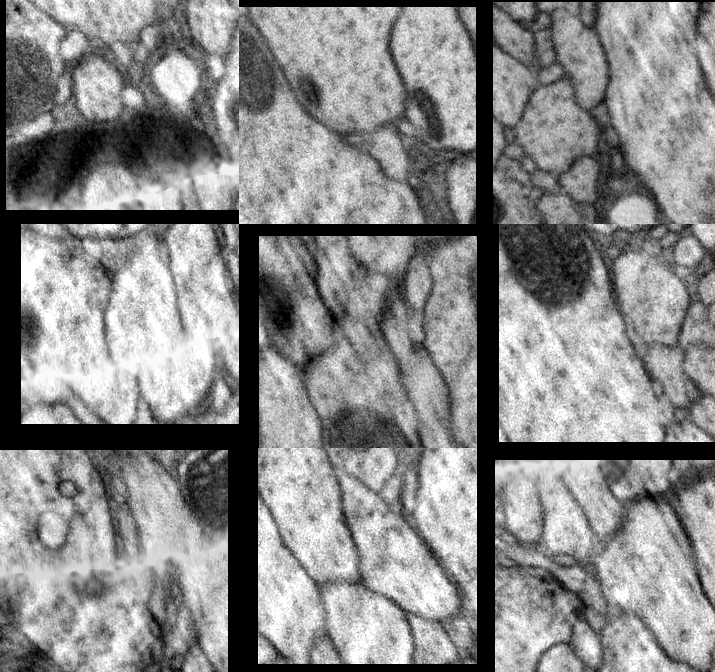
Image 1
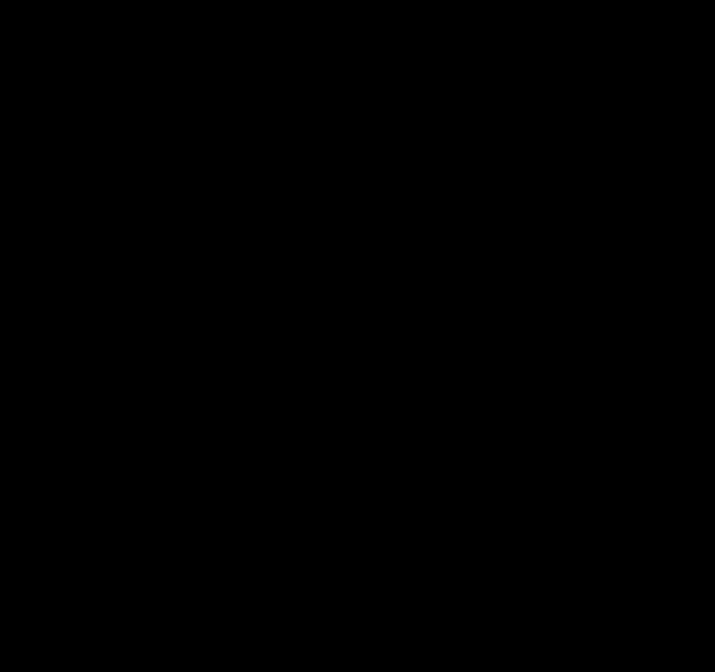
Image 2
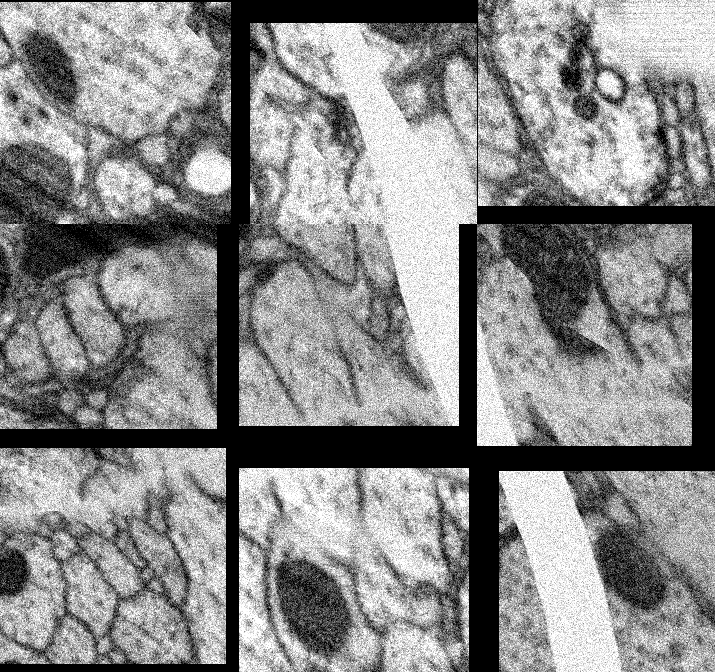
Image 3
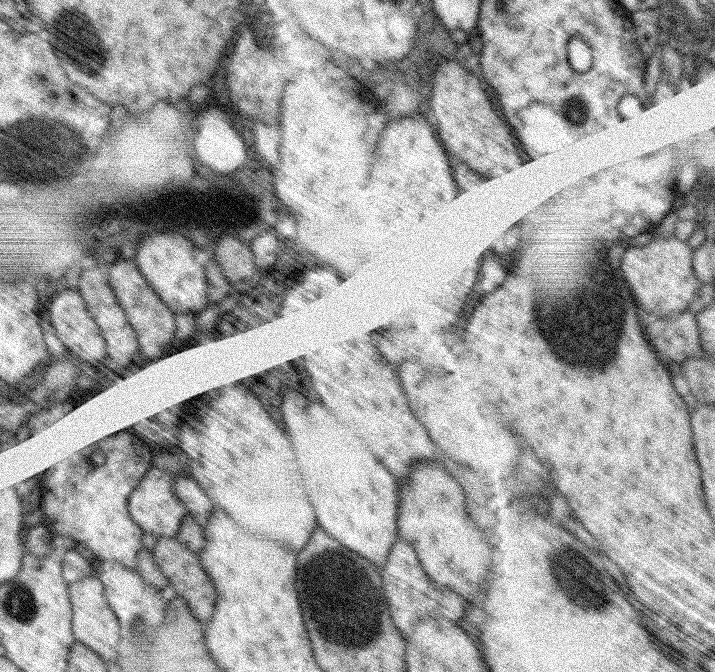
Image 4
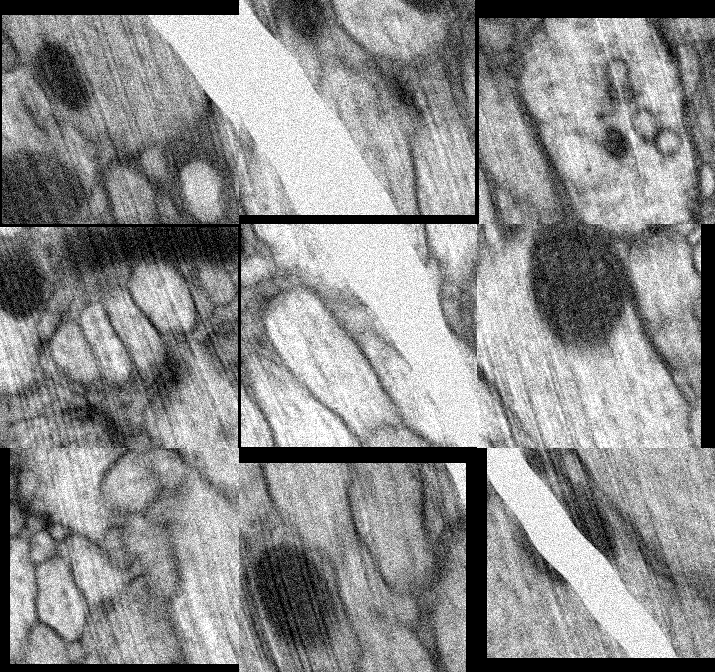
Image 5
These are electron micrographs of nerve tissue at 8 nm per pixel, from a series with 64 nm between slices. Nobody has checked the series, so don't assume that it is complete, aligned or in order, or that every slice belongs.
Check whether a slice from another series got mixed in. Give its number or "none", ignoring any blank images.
none

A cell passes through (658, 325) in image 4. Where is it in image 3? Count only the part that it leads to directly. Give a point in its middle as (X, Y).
(656, 343)

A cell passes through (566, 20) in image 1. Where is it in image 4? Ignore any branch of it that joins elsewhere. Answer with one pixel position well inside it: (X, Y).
(186, 573)

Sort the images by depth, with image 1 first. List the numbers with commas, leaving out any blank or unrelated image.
1, 3, 5, 4

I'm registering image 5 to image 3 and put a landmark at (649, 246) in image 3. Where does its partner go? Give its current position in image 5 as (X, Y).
(689, 256)

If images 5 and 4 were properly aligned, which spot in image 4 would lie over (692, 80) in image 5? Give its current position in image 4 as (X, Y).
(649, 46)

